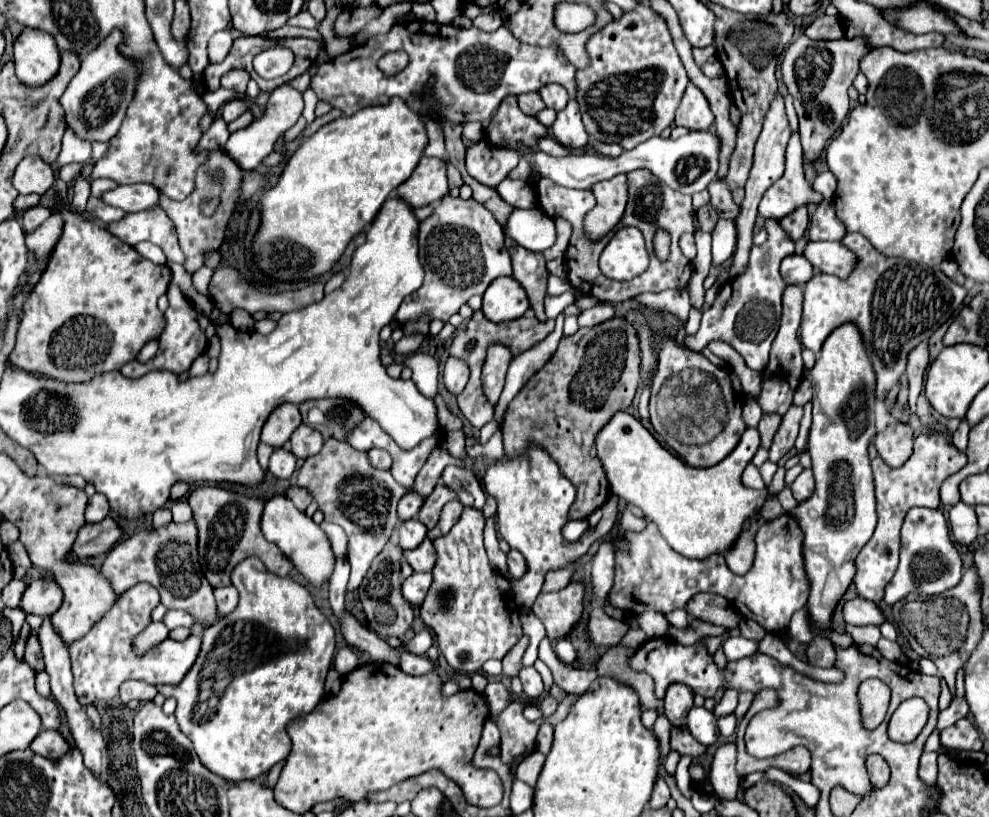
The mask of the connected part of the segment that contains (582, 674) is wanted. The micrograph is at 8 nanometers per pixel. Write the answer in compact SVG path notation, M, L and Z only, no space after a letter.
M547 638L541 640L539 644L539 660L543 660L549 670L553 672L553 678L555 678L555 684L559 684L567 694L583 694L591 682L597 678L597 672L595 668L575 668L575 666L567 666L563 664L555 652L553 652L553 646Z

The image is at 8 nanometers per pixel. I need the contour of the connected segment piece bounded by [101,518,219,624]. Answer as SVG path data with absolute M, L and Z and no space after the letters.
M195 518L189 522L177 524L169 522L157 530L143 530L127 540L113 546L103 562L101 572L111 582L113 590L117 594L123 594L125 590L133 588L137 582L149 582L153 584L161 594L161 604L165 608L181 608L193 614L197 620L205 624L213 624L219 616L215 610L215 598L213 588L207 584L201 564L199 564L199 552L197 552L197 524Z

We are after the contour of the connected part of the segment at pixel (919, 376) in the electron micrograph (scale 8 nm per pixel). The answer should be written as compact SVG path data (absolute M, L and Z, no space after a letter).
M927 342L919 344L911 354L909 354L909 362L907 362L907 380L909 380L909 408L911 412L915 412L915 402L917 396L923 390L923 374L929 366L929 350L927 350Z

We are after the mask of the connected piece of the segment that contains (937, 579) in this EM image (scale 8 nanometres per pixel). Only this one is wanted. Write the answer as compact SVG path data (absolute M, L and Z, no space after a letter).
M911 508L901 526L901 560L895 576L885 588L885 602L893 606L907 594L915 592L921 596L943 594L957 586L961 580L961 556L949 538L945 516L939 508Z

